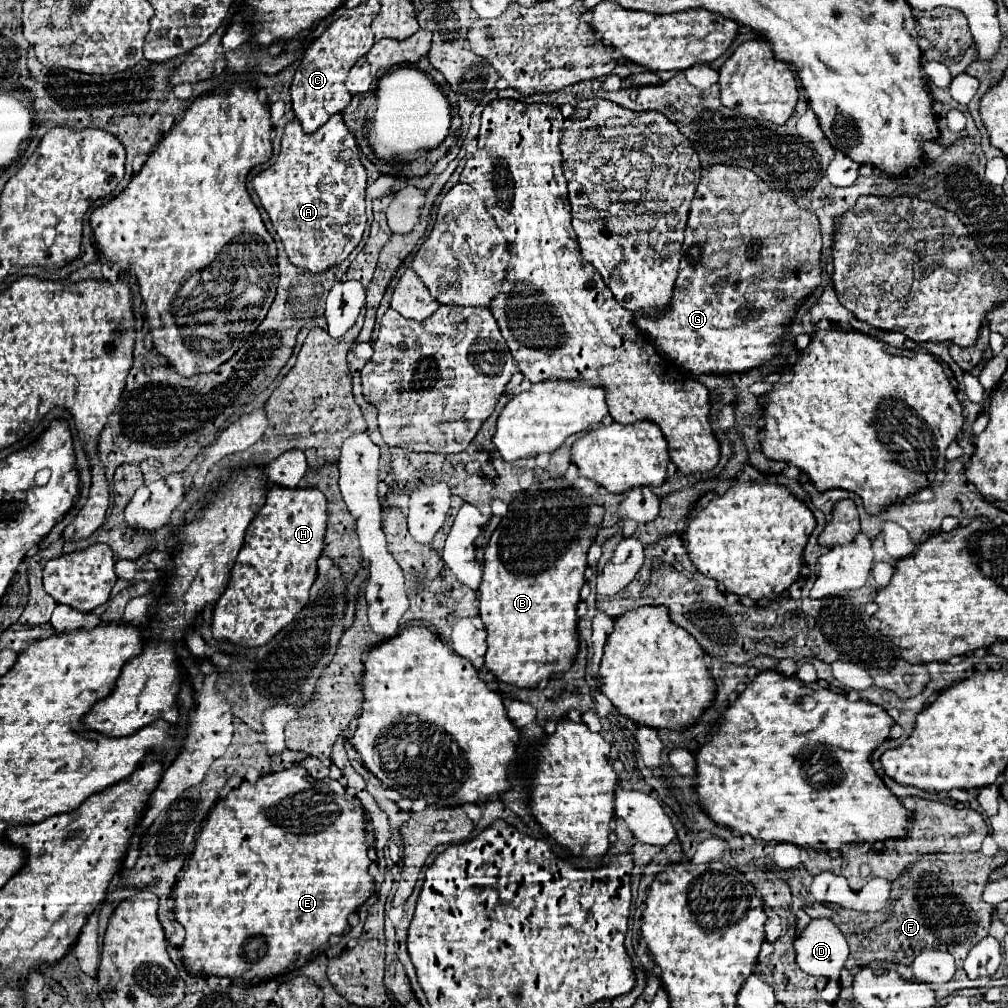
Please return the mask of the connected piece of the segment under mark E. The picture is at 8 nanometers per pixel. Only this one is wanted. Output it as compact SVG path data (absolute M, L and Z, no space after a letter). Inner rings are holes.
M293 765L291 769L283 769L279 773L269 773L269 775L261 775L257 779L257 783L249 783L243 781L237 789L231 789L229 795L217 803L213 807L213 811L209 813L209 817L205 819L201 831L197 833L197 841L195 841L195 851L191 853L191 857L187 859L185 871L183 871L183 879L177 881L177 893L175 893L175 919L185 927L187 935L185 941L181 945L181 957L187 965L187 969L193 975L219 975L219 977L245 977L247 981L263 981L263 979L271 979L281 975L291 961L301 959L301 957L309 957L313 951L317 951L319 947L327 945L329 939L333 935L341 935L347 929L347 917L357 911L357 907L361 907L371 893L375 891L373 879L367 873L371 859L367 855L367 821L365 821L365 813L361 803L347 795L345 787L331 779L313 779L307 769L303 765Z

